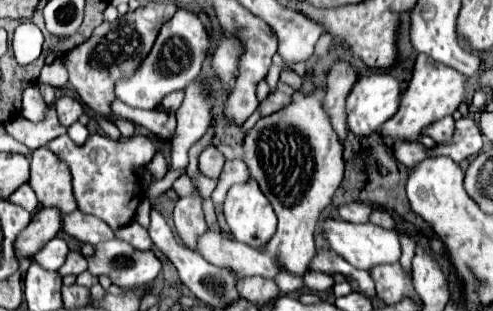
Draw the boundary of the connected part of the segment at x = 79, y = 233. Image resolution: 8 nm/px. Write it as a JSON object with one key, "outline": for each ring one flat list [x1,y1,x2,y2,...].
{"outline":[[79,210,73,214,63,214,63,230,67,234,75,236,77,240,81,240,85,244,93,244,93,246,115,238,115,230,109,228,103,220,83,214]]}

